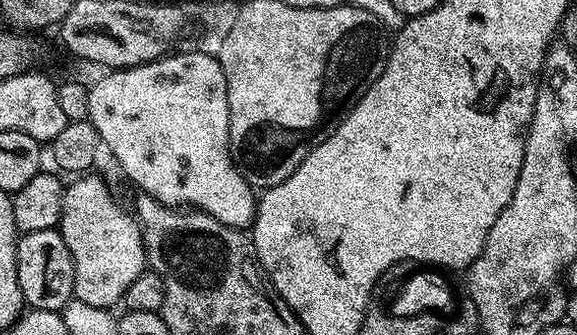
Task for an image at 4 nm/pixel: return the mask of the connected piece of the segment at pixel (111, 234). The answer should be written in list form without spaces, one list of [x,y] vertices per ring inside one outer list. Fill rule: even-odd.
[[[96,172],[73,177],[65,185],[58,229],[74,260],[72,293],[75,301],[94,304],[94,308],[103,310],[115,307],[115,302],[123,299],[126,288],[130,288],[130,284],[134,284],[134,280],[138,280],[140,273],[146,269],[140,223],[129,211],[127,214],[120,207],[111,188]]]

